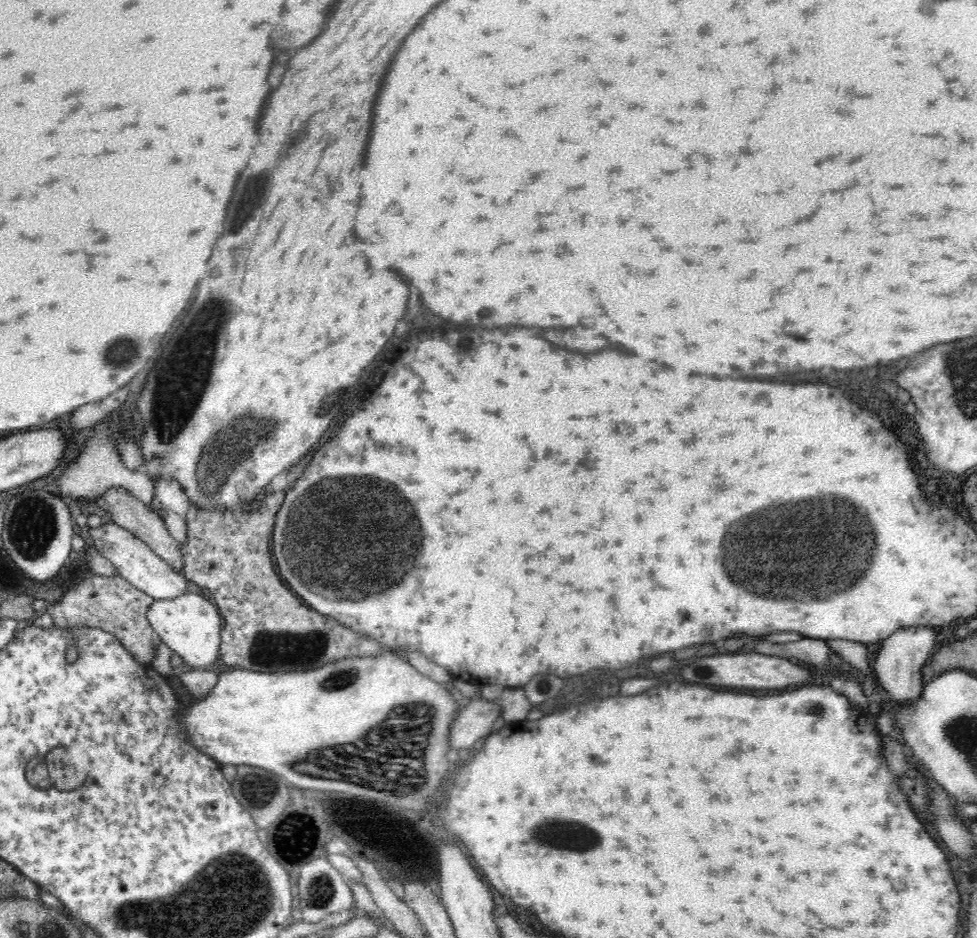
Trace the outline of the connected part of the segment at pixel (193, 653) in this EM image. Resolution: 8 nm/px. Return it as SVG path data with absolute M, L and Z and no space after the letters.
M192 590L166 600L155 600L147 619L166 646L179 654L184 664L194 669L208 669L216 662L221 647L221 614L219 608Z

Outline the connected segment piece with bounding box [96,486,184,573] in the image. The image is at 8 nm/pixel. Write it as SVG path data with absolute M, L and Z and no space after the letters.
M118 486L109 488L102 496L96 498L96 504L107 512L111 522L129 530L136 538L143 540L154 553L162 557L165 562L168 562L175 571L181 572L184 568L184 561L182 561L182 553L180 552L181 545L170 536L162 517L156 511L153 511L147 504L128 493L126 489Z

